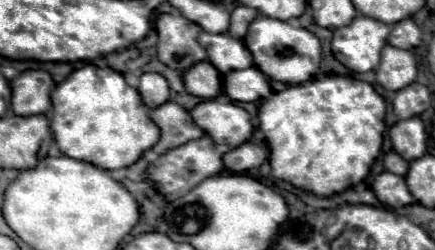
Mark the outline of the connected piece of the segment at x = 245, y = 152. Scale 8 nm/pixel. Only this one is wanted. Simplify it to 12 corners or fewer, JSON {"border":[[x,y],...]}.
{"border":[[251,141],[223,155],[235,173],[261,167],[269,151]]}

